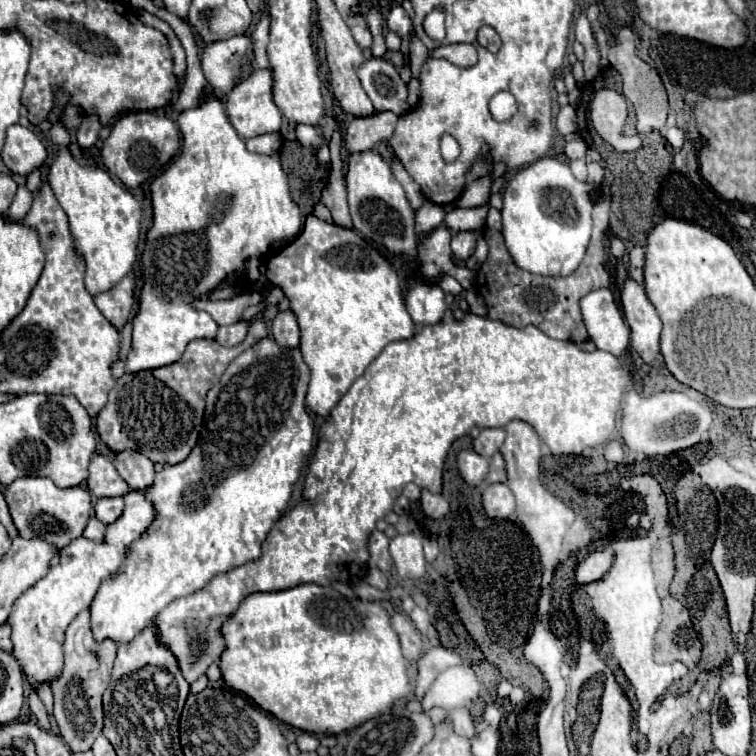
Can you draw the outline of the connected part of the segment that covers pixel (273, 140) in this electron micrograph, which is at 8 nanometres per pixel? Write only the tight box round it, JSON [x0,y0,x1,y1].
[246,133,282,155]

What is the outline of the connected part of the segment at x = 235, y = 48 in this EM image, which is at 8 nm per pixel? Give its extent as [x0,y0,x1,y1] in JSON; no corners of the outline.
[202,35,252,93]

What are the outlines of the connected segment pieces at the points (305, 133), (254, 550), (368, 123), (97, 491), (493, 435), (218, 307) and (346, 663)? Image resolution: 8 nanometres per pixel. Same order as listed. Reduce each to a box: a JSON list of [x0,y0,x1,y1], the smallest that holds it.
[[294,123,322,147],[90,337,314,643],[344,111,398,155],[88,453,130,497],[472,429,504,457],[194,291,260,325],[218,583,410,735]]

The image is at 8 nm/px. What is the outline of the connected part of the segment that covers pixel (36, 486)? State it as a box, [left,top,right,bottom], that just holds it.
[4,477,92,549]

